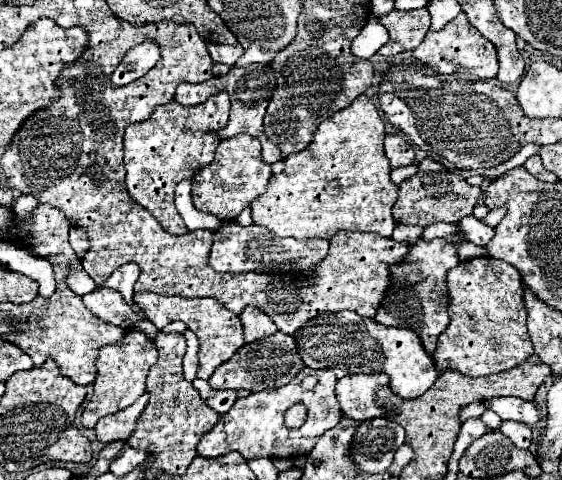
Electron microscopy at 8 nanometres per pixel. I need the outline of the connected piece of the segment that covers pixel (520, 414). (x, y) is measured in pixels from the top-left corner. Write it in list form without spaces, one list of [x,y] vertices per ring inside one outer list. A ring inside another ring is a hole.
[[[499,397],[499,399],[487,399],[481,401],[487,409],[497,411],[497,415],[503,421],[519,421],[529,427],[533,427],[539,421],[539,413],[531,401],[521,401],[517,397]]]

